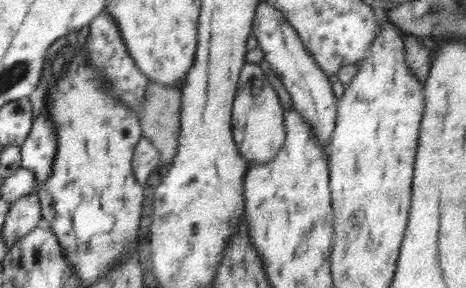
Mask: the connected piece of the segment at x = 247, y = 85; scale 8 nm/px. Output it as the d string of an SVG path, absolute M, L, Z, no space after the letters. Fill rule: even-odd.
M245 63L239 77L238 90L231 110L232 136L240 155L248 164L266 163L275 158L286 138L285 110L280 104L278 94L258 64Z

